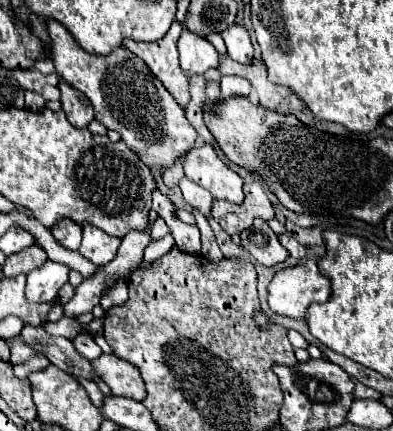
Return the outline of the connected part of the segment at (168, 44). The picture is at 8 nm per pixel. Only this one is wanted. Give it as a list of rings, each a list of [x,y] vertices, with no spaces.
[[[172,22],[172,26],[166,32],[166,36],[160,38],[158,42],[124,40],[122,46],[128,48],[130,52],[134,52],[136,56],[140,56],[146,62],[146,66],[150,68],[150,72],[174,96],[174,100],[182,108],[186,108],[186,104],[190,100],[188,78],[184,76],[184,72],[180,72],[178,50],[176,50],[176,42],[180,38],[180,32],[182,32],[182,24],[180,22]]]

